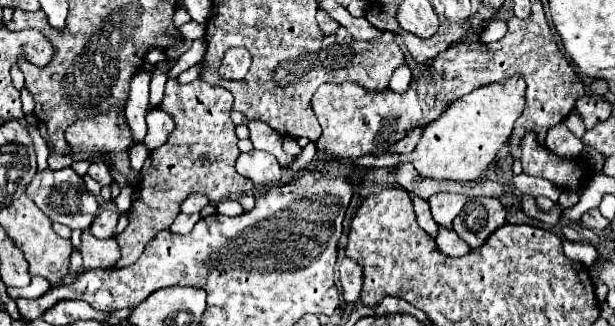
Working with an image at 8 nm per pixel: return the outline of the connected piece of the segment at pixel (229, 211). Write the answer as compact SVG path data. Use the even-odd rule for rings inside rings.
M225 199L225 201L221 201L221 203L217 205L217 213L227 215L227 217L237 217L237 215L243 213L243 207L239 205L237 199Z

